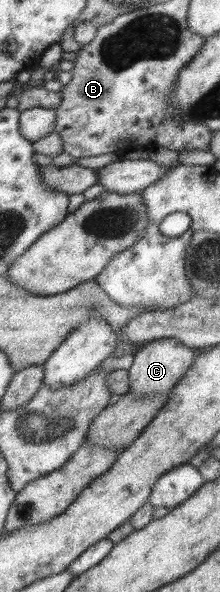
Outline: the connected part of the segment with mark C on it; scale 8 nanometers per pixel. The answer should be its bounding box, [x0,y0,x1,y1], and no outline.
[127,338,195,398]

